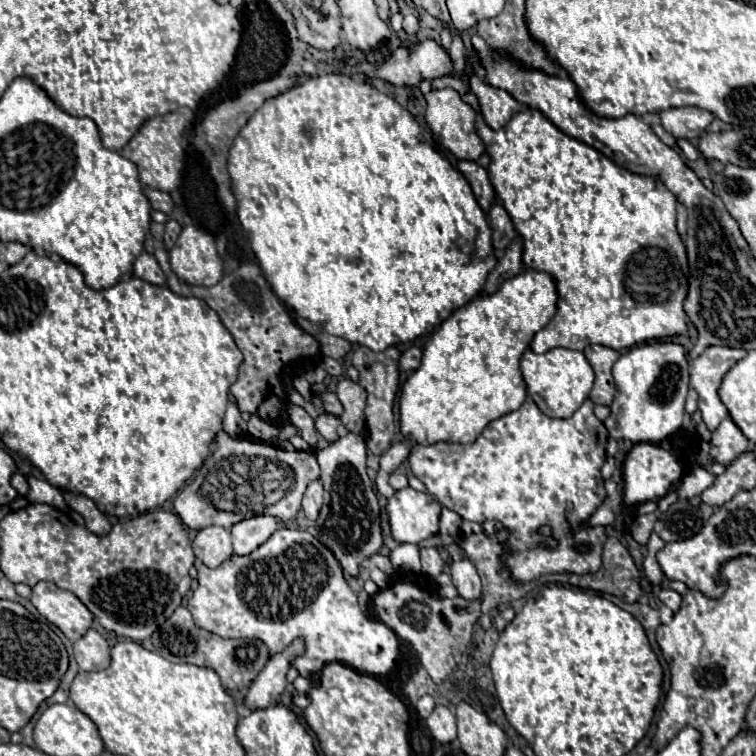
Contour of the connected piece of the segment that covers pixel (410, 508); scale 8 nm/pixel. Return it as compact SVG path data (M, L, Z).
M412 487L396 491L386 505L390 533L398 543L420 543L438 533L440 503Z

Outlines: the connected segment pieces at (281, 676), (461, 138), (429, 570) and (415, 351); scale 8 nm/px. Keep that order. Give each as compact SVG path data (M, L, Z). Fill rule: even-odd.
M294 641L284 653L280 655L274 655L266 665L264 669L258 673L258 677L252 681L252 685L248 687L248 693L244 697L244 705L250 709L250 711L256 711L256 709L264 709L264 707L270 707L276 703L278 695L284 691L286 687L286 671L290 669L290 661L296 657L296 655L302 655L304 651L304 645L302 641Z
M428 79L420 81L420 91L424 93L426 101L428 101L428 109L426 109L426 123L432 129L432 133L440 139L440 143L456 157L456 159L466 159L466 161L478 161L478 157L484 153L484 143L478 137L478 133L474 131L474 119L476 119L476 111L462 101L462 97L454 91L454 89L442 89L436 91L432 89Z
M422 547L420 561L422 561L422 573L428 575L430 579L436 579L442 573L442 559L438 547Z
M408 347L402 353L402 357L398 359L400 373L408 373L408 371L414 371L416 367L420 367L420 357L422 357L422 351L418 347Z

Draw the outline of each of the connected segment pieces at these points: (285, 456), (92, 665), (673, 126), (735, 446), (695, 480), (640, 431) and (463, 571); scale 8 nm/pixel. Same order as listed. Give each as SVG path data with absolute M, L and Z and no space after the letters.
M224 431L216 435L216 451L204 461L196 477L176 495L174 511L188 529L220 525L230 529L254 515L274 515L290 523L300 513L302 495L312 479L320 477L320 467L308 451L286 451L278 445L232 437Z
M88 629L86 635L74 641L72 645L74 645L74 657L76 657L80 671L100 671L108 667L110 647L98 631Z
M678 107L678 109L666 109L658 113L662 127L674 137L674 139L696 139L710 121L714 119L712 113L698 109L698 107Z
M726 417L718 425L718 429L712 433L712 439L710 439L710 457L714 459L714 463L730 465L746 449L748 449L748 439L734 425L734 421L730 417Z
M696 467L694 471L690 471L684 479L682 479L682 483L680 483L680 487L676 489L676 493L678 493L678 497L694 497L694 495L700 495L706 487L710 487L714 483L714 475L710 475L706 469L702 469L702 467Z
M644 343L628 349L612 367L612 377L616 381L616 395L610 407L610 417L604 421L610 437L630 439L632 443L660 443L662 439L674 435L684 421L684 401L688 393L688 361L686 351L680 343Z
M456 559L452 563L452 583L460 597L468 601L480 597L480 577L468 559Z

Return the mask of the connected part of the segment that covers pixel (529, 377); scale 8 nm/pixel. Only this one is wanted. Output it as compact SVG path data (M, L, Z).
M532 349L524 351L520 359L520 371L526 383L528 395L534 399L538 409L548 417L566 419L588 399L588 393L594 383L594 371L586 357L580 351L570 349L550 349L542 355L536 355Z

